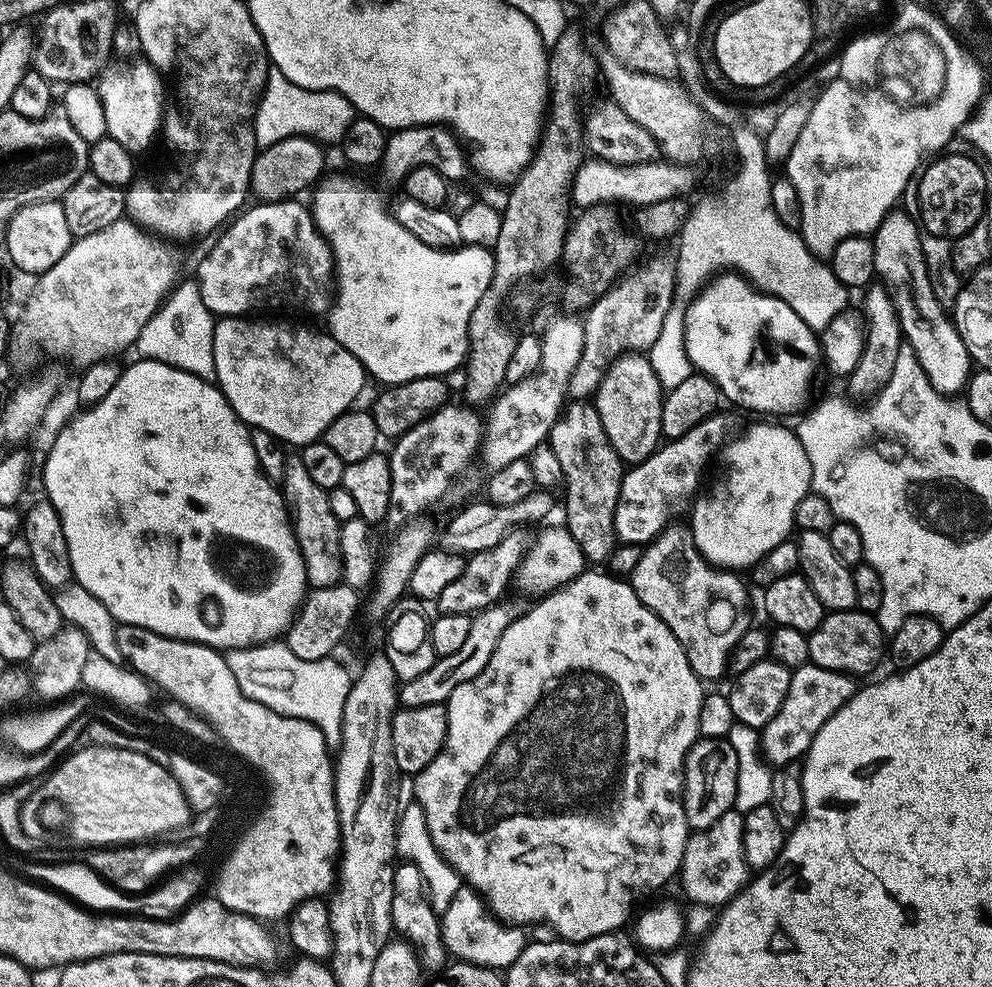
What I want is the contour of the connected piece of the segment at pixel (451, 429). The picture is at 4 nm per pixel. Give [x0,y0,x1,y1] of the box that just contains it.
[388,402,486,516]

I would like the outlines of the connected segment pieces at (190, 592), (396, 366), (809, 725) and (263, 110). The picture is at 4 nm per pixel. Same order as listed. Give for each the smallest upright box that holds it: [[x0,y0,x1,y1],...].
[[43,359,308,650],[310,180,495,386],[759,662,857,766],[254,66,358,150]]

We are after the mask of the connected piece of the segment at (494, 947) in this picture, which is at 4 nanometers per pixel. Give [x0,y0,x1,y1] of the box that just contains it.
[440,886,526,970]

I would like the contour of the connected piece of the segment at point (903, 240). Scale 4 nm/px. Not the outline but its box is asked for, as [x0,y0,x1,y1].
[872,210,974,394]

